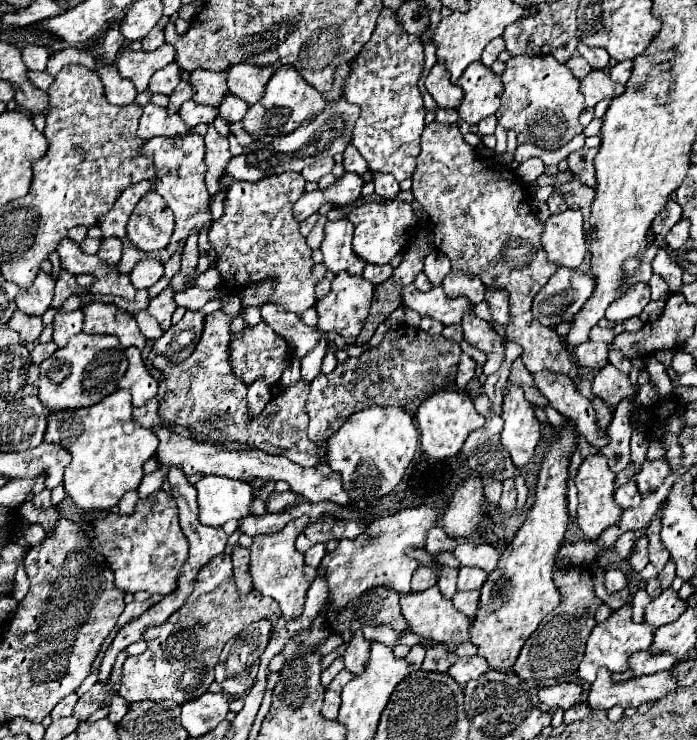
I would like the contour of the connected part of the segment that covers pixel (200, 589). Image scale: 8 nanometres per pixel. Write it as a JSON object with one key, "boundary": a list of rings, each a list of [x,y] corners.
{"boundary":[[[220,554],[212,558],[196,576],[194,590],[190,598],[184,602],[180,610],[176,610],[168,622],[162,626],[149,626],[146,629],[146,636],[143,639],[148,642],[148,648],[140,656],[126,658],[122,666],[122,680],[118,694],[126,702],[142,702],[142,700],[172,700],[176,704],[184,704],[188,700],[194,700],[196,696],[202,696],[208,692],[208,686],[214,682],[214,666],[218,664],[218,656],[224,648],[224,644],[234,638],[242,628],[252,624],[260,618],[270,618],[272,622],[280,616],[280,608],[276,600],[262,596],[260,592],[248,592],[246,596],[238,596],[234,578],[232,578],[232,560],[228,554]]]}

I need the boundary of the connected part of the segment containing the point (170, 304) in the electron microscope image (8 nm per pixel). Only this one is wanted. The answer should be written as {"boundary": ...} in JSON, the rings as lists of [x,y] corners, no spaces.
{"boundary":[[[168,288],[168,290],[162,290],[156,298],[152,298],[150,300],[150,304],[148,304],[148,314],[152,316],[152,318],[156,318],[158,320],[158,324],[160,324],[160,328],[162,330],[168,330],[170,328],[170,318],[172,318],[172,312],[176,310],[176,304],[174,304],[174,300],[172,300],[172,290]]]}

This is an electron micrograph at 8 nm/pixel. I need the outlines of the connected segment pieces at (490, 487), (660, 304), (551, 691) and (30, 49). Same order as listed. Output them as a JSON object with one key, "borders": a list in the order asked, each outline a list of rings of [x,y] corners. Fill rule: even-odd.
{"borders":[[[[484,478],[484,494],[486,494],[486,500],[496,506],[500,500],[500,494],[502,494],[502,482],[492,480],[492,478]]],[[[652,300],[646,308],[644,308],[644,312],[640,314],[640,318],[644,320],[644,322],[648,322],[648,320],[654,320],[660,312],[662,312],[662,308],[664,308],[664,300]]],[[[560,684],[548,688],[541,688],[538,691],[540,708],[550,710],[550,708],[572,708],[574,704],[580,702],[582,698],[582,686],[580,684]]],[[[26,44],[22,48],[22,60],[24,60],[28,70],[44,70],[46,62],[48,62],[48,56],[50,56],[50,52],[44,46]]]]}

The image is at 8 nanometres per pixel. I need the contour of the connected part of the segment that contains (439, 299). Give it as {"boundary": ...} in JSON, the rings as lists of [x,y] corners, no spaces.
{"boundary":[[[410,284],[402,290],[402,304],[416,310],[420,316],[426,314],[442,322],[444,326],[458,326],[462,316],[472,310],[472,304],[470,300],[466,300],[466,296],[448,298],[440,286],[430,288],[428,292],[418,292],[418,290],[412,290],[412,284]]]}

